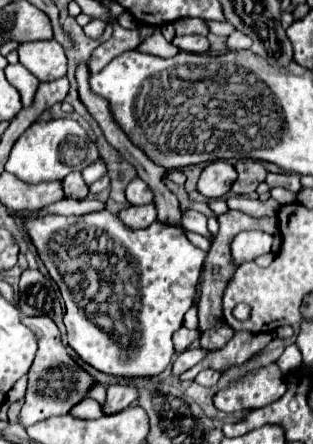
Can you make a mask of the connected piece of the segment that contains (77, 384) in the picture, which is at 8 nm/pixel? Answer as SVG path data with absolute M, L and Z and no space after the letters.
M48 316L22 318L22 322L38 338L38 354L36 354L36 360L34 360L30 372L28 372L28 392L26 392L26 402L22 406L22 412L20 412L20 422L24 426L32 426L34 422L40 422L42 418L68 414L72 406L76 406L82 398L86 398L86 392L90 386L94 386L94 382L66 354L66 348L60 342L60 330Z

